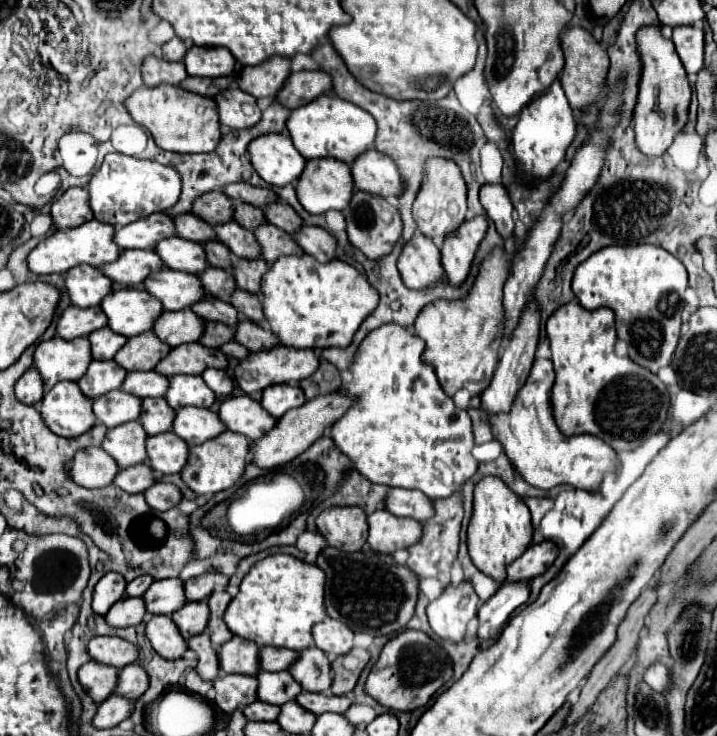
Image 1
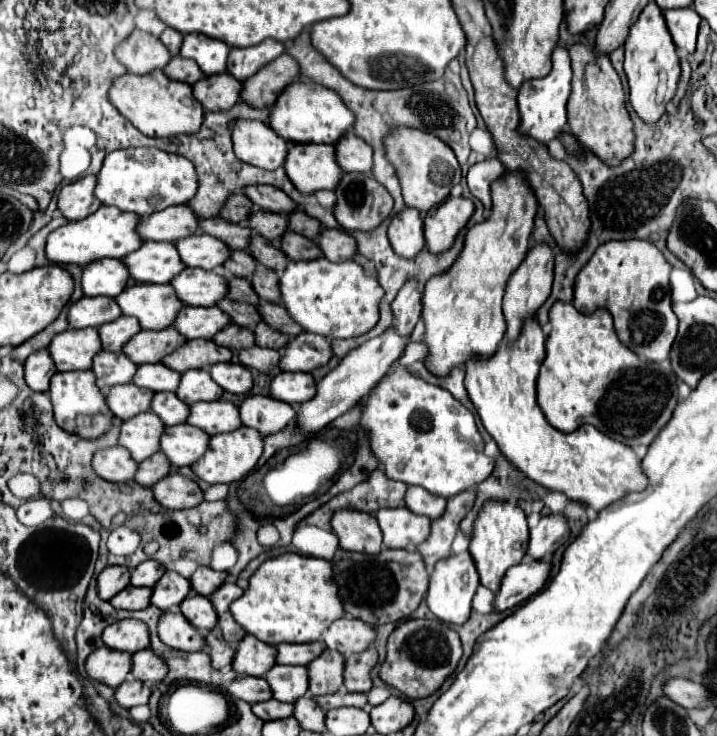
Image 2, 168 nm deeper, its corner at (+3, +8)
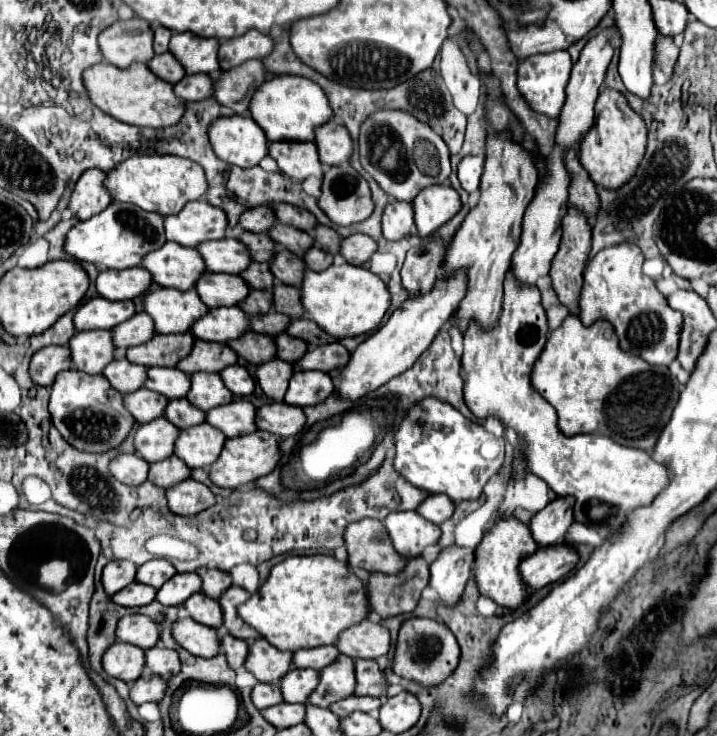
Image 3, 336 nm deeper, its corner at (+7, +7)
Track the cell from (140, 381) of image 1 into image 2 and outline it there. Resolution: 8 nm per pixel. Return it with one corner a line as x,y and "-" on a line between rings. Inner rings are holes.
140,364
134,376
134,384
140,388
148,388
154,392
176,392
182,374
170,370
162,364

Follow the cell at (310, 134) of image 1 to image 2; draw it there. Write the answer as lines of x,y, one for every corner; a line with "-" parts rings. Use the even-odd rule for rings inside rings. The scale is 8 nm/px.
292,82
286,86
282,94
278,94
278,102
270,106
268,124
278,132
286,142
294,144
336,144
342,134
346,134
354,126
354,114
346,110
344,102
338,94
316,82

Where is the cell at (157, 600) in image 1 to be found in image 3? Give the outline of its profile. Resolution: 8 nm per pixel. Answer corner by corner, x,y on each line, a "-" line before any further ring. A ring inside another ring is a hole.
176,573
156,593
156,601
162,605
182,605
190,595
198,593
202,579
196,573

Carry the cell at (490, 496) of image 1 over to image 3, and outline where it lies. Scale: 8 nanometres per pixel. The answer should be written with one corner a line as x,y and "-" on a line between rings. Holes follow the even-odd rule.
516,517
498,519
496,525
484,535
482,543
474,549
474,555
476,555
474,577
476,577
480,595
490,597
500,607
518,609
522,605
522,601
528,597
528,589
518,575
518,565
524,557
532,555
536,549
538,549
538,545
534,543
528,525
520,523

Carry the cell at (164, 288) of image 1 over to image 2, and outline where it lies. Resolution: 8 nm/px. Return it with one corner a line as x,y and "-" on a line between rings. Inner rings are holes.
184,268
182,274
178,274
172,280
172,286
174,286
178,298
188,306
214,306
214,302
218,302
218,298
226,296
226,278
216,272
202,270
202,268

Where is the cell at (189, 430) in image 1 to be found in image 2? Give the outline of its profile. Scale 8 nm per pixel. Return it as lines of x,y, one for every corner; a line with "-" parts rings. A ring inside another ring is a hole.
216,400
216,402
196,402
190,406
188,424
206,430
210,436
232,432
242,426
238,406
232,402

